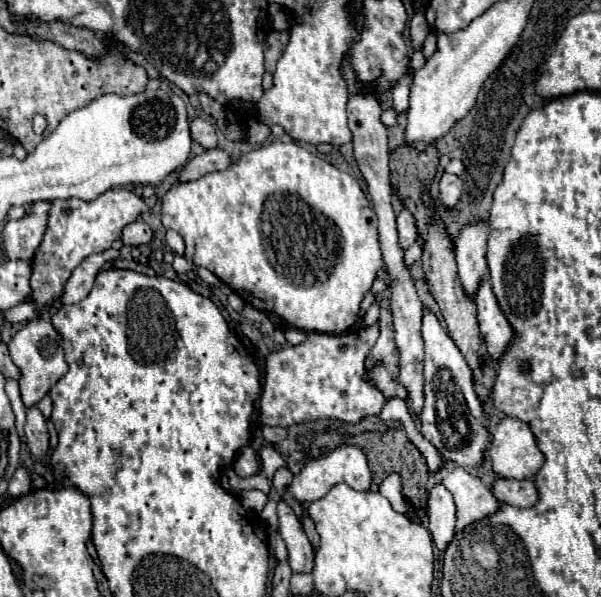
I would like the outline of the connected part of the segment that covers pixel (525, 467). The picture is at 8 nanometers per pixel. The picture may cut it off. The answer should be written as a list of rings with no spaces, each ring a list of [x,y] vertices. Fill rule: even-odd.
[[[504,418],[496,426],[488,454],[492,458],[494,472],[502,478],[534,478],[544,464],[544,454],[536,446],[528,424],[514,418]]]

